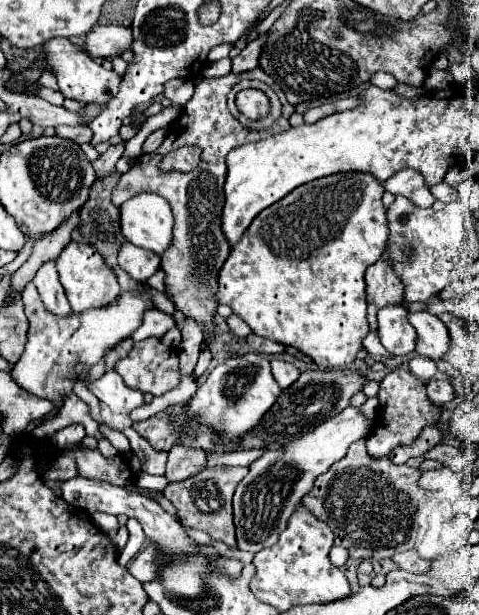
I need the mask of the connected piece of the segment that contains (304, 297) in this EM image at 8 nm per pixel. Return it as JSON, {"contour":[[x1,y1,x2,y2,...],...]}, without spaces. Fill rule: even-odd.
{"contour":[[339,173,330,175,326,179,318,179,314,183,306,183,306,187,298,187,294,195,286,195,286,199,280,199,274,203,274,207,266,207,266,211,260,211,254,217,254,223,246,229,246,235,232,247,230,257,226,259,220,277,218,277,218,303,228,305,234,315,242,317,250,329,266,339,272,339,282,345,290,345,300,349,304,355,308,355,320,369,332,369,332,367,348,367,354,359,356,353,362,349,362,339,368,335,368,321,366,321,366,283,364,283,364,273,370,265,374,265,388,239,388,223,386,223,386,209,382,205,382,195,384,195,384,185,374,179,368,173]]}

